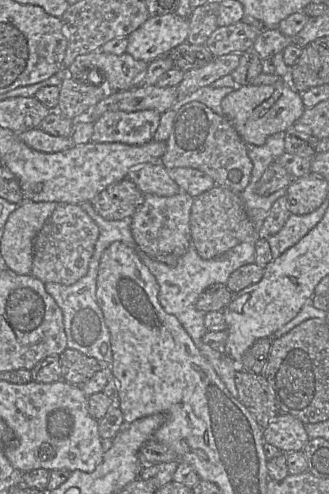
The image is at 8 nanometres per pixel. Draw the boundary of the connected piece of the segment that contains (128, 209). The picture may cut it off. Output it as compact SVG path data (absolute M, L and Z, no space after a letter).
M125 178L107 186L91 200L91 204L105 220L122 220L131 218L143 199L144 194Z

